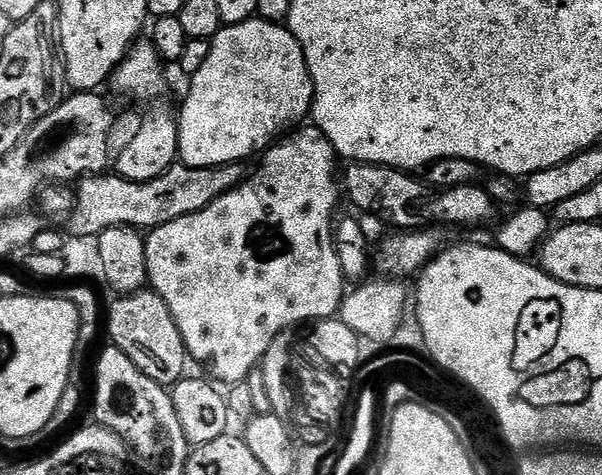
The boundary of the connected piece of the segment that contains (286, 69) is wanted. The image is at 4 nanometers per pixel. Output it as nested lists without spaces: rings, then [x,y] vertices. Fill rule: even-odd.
[[[260,17],[239,25],[222,26],[210,42],[203,69],[192,75],[188,83],[189,92],[181,107],[177,132],[179,159],[187,167],[226,167],[229,163],[246,161],[253,154],[264,152],[286,129],[300,124],[313,105],[314,83],[299,41],[288,26],[269,23]]]

